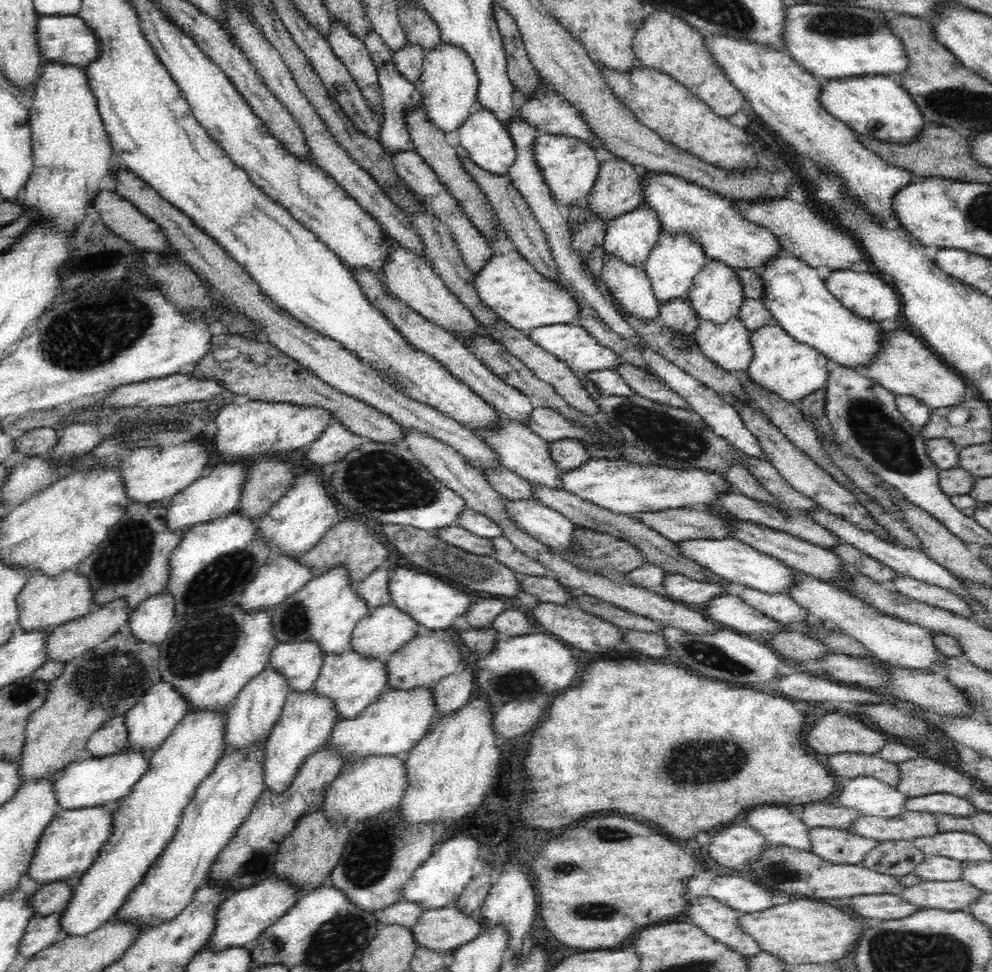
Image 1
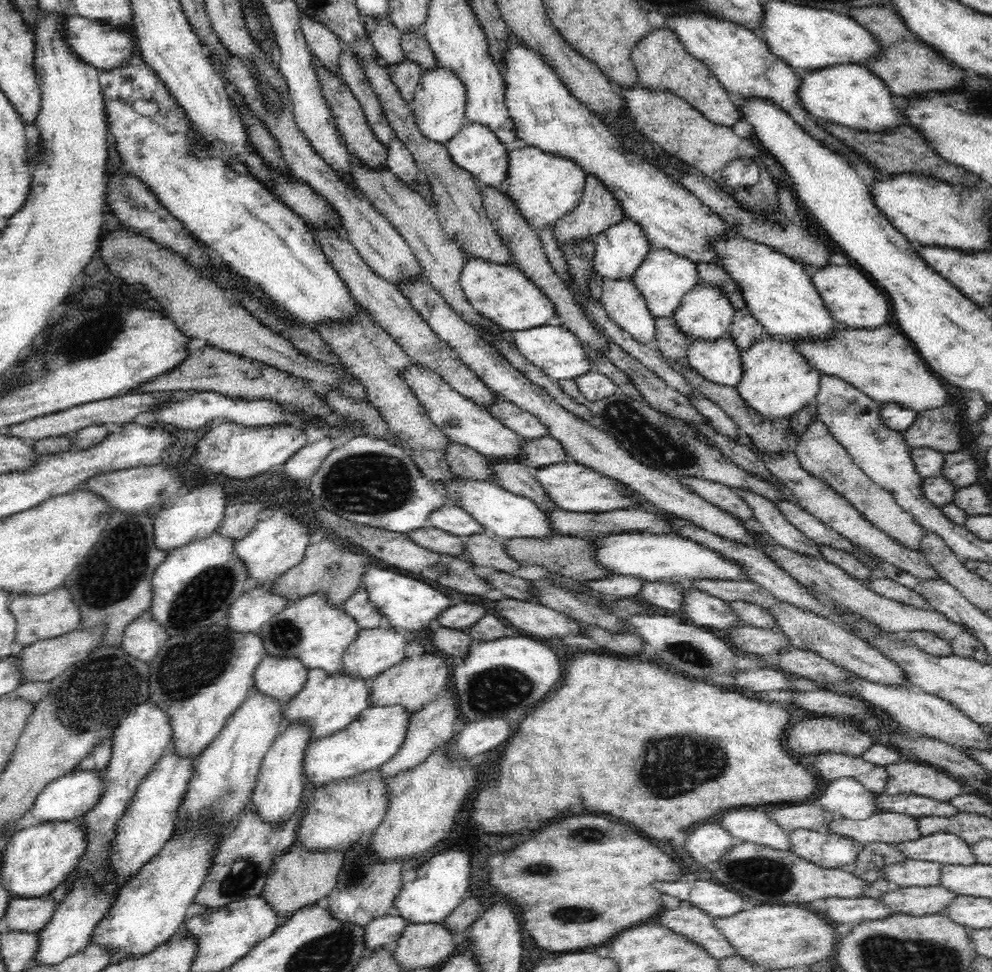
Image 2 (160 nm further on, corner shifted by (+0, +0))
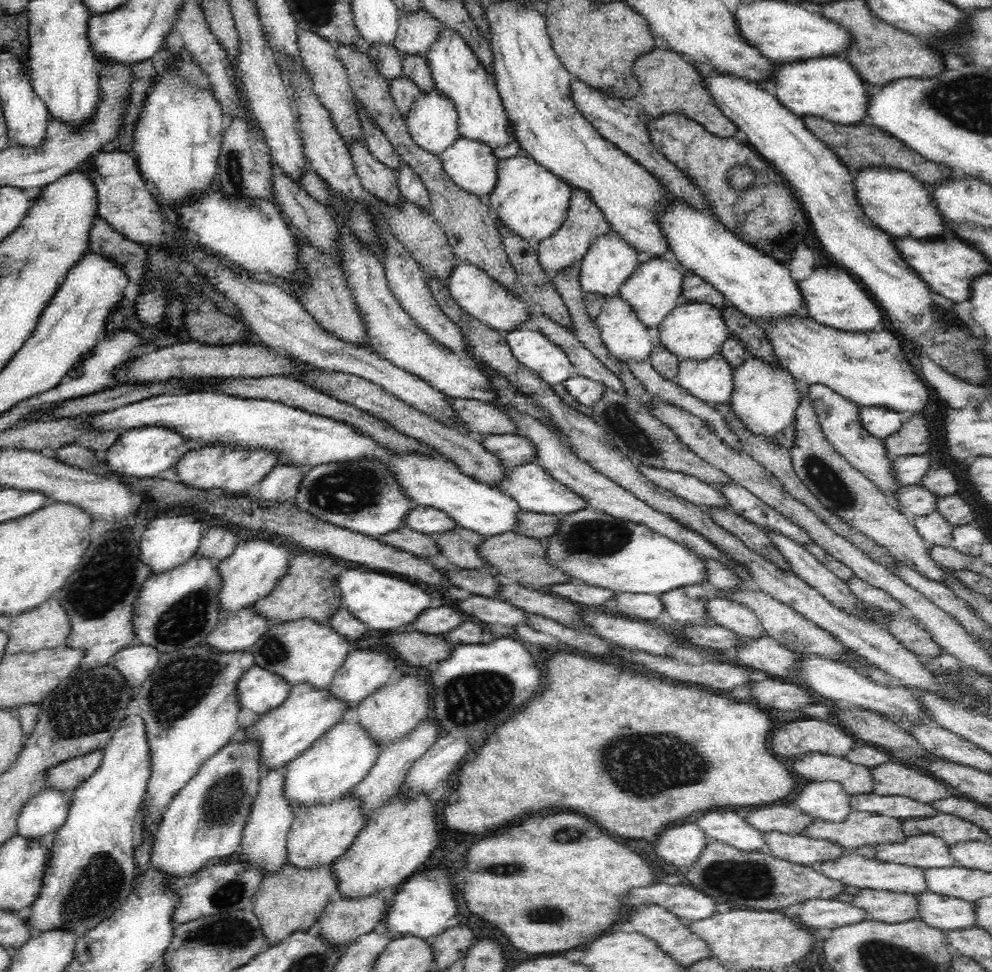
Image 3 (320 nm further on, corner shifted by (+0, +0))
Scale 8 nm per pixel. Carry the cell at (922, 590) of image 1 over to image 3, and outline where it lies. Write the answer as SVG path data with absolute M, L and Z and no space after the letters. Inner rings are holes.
M855 576L847 580L849 589L852 594L867 606L873 606L878 610L885 610L885 612L902 613L903 606L900 600L896 600L890 596L888 592L884 592L880 588L874 588L867 582Z

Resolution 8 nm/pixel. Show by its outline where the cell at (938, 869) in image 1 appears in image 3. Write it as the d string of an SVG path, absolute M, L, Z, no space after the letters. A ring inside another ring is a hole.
M851 851L842 852L840 858L827 860L814 865L818 872L825 873L832 880L840 880L845 886L854 888L884 890L888 892L910 892L913 894L924 892L927 889L924 868L914 868L913 865L890 864L869 859L858 854L852 855Z

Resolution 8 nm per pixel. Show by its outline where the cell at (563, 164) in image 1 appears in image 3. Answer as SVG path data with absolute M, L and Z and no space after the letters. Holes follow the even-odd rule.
M525 154L497 160L497 183L490 193L490 215L500 219L508 231L522 237L526 243L541 242L553 236L564 224L570 208L572 187L561 177L538 164Z

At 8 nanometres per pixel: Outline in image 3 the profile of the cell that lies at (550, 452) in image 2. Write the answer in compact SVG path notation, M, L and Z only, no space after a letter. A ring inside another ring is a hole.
M493 434L484 435L478 440L484 448L495 454L505 467L515 467L537 460L537 448L523 436Z

